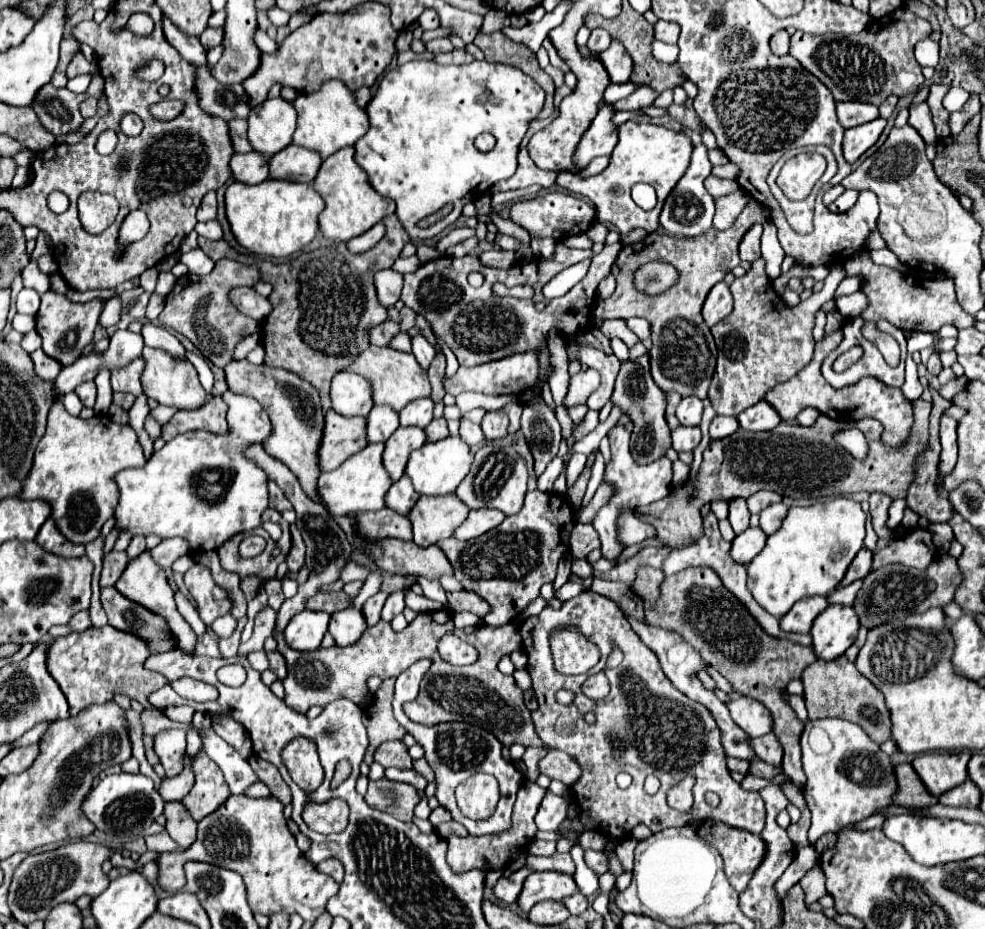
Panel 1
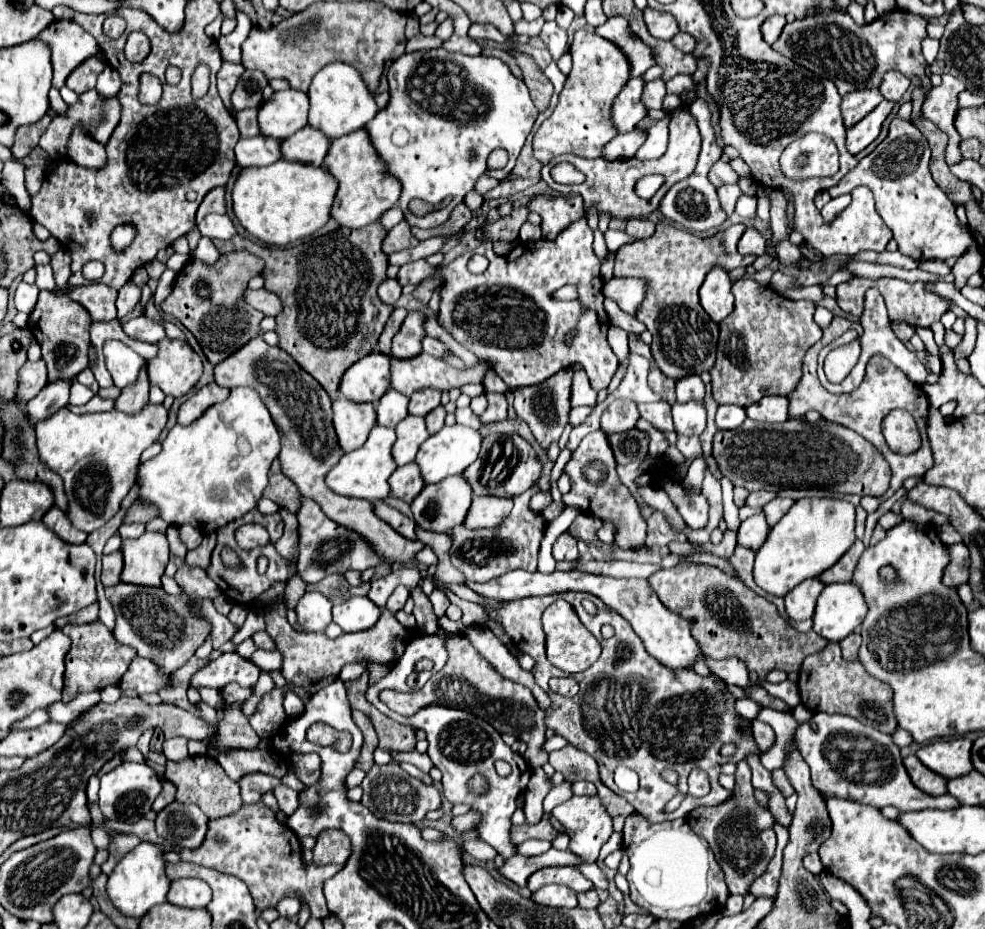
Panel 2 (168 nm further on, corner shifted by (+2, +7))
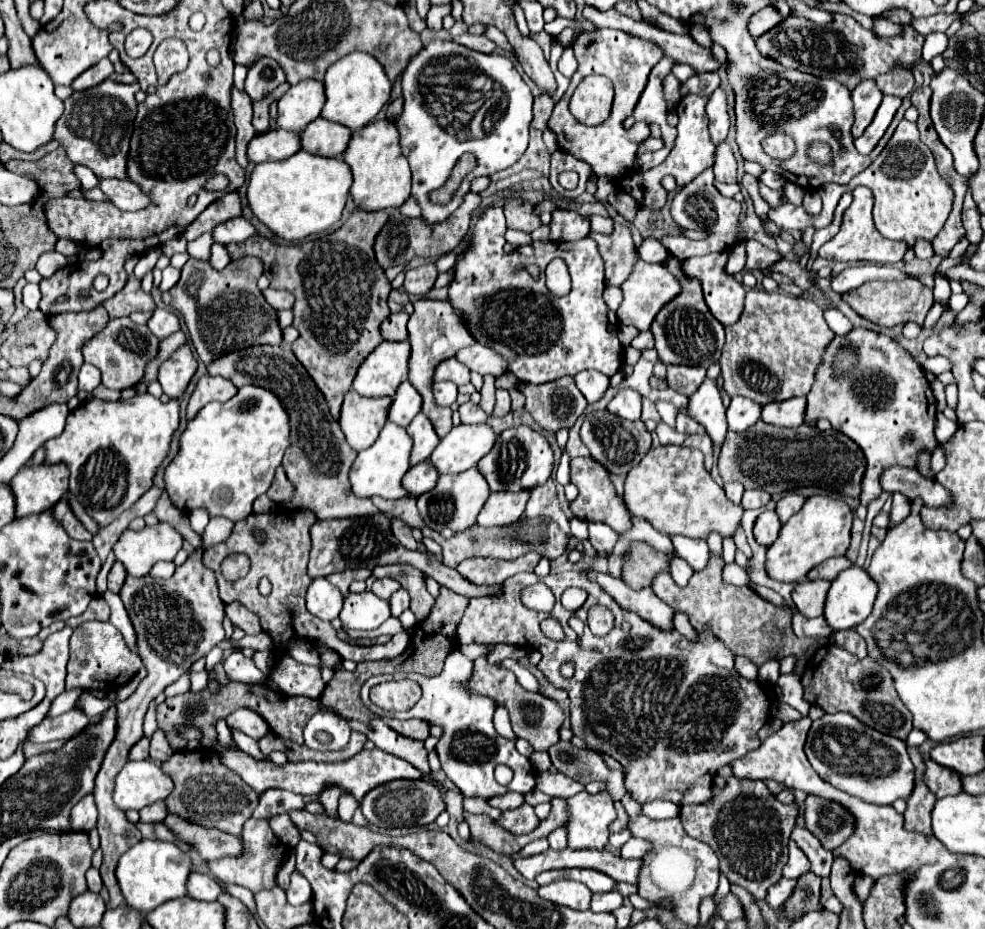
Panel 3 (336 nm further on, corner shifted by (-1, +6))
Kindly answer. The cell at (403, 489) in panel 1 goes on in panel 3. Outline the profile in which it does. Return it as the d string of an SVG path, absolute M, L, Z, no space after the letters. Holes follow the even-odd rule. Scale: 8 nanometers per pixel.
M426 460L422 464L410 466L402 484L412 496L420 496L420 494L432 490L436 486L436 480L438 480L438 470L434 468L434 464L430 464Z

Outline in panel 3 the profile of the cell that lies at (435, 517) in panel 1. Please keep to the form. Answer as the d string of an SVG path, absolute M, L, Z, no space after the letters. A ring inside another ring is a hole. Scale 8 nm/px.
M470 468L460 474L442 474L436 482L436 488L418 496L418 510L420 510L424 524L430 530L440 532L442 528L450 528L450 530L458 532L458 530L464 530L468 526L476 524L476 516L480 514L488 496L490 496L490 488L488 488L484 476L478 472L478 468Z

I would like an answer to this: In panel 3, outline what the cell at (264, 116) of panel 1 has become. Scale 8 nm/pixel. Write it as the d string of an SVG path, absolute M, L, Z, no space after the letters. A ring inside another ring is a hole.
M302 80L296 86L290 86L290 90L278 100L278 126L286 128L286 130L294 130L300 132L304 130L312 120L316 120L322 112L322 104L326 102L324 96L324 84L318 80Z

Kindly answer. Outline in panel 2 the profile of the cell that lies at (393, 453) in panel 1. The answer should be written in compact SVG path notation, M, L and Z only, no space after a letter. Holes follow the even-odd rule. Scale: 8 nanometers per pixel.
M405 417L397 427L397 441L393 445L393 459L397 465L407 465L415 459L419 445L429 437L423 417Z

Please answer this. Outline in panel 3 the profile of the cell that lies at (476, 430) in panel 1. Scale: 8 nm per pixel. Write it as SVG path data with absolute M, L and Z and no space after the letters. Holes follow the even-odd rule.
M472 402L462 404L458 412L460 412L460 418L462 418L462 424L480 424L480 422L486 422L486 418L488 418L486 412Z

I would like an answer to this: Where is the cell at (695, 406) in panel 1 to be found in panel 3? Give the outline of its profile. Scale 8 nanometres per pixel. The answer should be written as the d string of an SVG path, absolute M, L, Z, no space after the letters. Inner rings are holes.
M672 364L666 368L668 368L668 376L666 376L668 386L686 396L694 394L696 388L706 378L706 368L686 368L686 366L672 366Z

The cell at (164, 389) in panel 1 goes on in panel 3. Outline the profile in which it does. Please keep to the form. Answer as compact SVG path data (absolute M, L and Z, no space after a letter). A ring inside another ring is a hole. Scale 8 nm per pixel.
M184 344L182 348L178 348L174 352L174 356L170 356L170 360L160 364L158 370L158 382L164 390L166 396L170 398L180 398L190 382L190 378L196 372L196 360L192 356L192 350L188 344Z

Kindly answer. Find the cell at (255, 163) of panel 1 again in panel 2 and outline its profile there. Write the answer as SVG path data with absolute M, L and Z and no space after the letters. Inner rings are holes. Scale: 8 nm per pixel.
M251 137L239 139L235 147L235 157L239 167L265 167L279 161L279 141L271 137Z

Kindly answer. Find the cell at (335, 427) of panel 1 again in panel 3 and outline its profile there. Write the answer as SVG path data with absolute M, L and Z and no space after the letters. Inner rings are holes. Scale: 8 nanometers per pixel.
M350 390L342 404L340 428L346 434L348 444L360 452L372 446L386 424L388 408L392 398L366 398Z

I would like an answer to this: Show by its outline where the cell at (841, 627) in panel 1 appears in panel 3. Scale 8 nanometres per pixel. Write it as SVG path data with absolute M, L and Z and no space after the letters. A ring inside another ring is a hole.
M850 566L840 572L828 590L824 618L832 630L850 630L868 618L878 586L864 568Z

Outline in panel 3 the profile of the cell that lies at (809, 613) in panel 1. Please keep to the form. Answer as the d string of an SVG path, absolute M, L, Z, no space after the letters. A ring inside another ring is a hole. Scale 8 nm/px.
M804 580L804 582L798 582L796 588L792 590L792 602L798 608L798 612L804 614L806 618L822 616L828 588L830 588L828 580L814 580L814 582Z

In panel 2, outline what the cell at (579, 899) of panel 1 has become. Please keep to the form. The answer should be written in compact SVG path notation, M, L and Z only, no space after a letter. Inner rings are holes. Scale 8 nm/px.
M595 889L585 891L585 893L579 893L577 899L579 899L579 907L585 907L585 909L593 909L593 907L599 905L599 897L597 897L597 891Z

